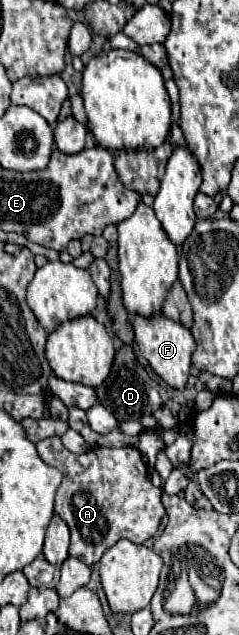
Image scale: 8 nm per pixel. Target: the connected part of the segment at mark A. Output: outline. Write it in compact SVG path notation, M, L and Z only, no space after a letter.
M55 436L37 442L37 452L47 466L53 466L63 474L63 482L55 496L55 512L71 530L69 556L91 566L121 538L145 544L157 534L161 518L165 516L161 504L163 490L151 484L147 466L135 446L91 448L83 454L73 454Z

